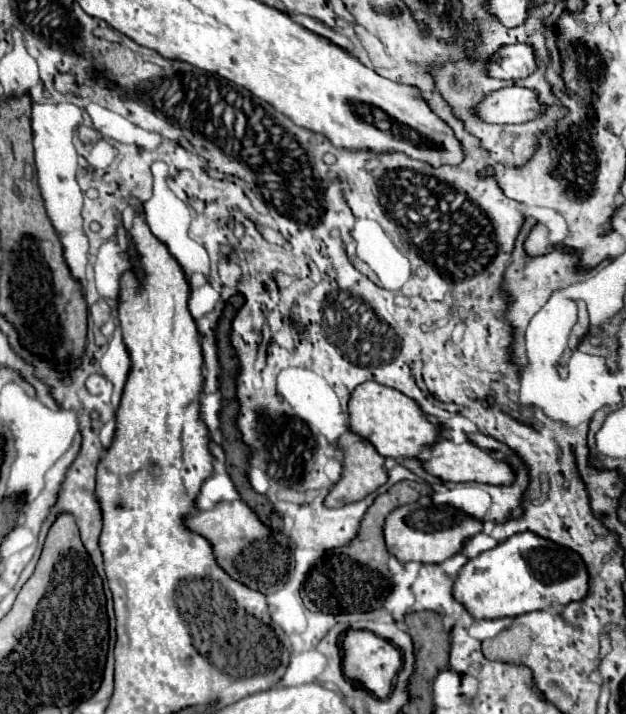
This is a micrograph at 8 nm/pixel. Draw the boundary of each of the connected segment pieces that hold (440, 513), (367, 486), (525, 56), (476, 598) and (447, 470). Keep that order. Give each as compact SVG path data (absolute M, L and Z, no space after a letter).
M428 499L402 505L390 513L384 525L384 539L390 555L398 561L442 563L462 551L464 543L482 531L482 521L450 505L434 505Z
M344 433L342 441L338 441L338 447L344 451L344 477L334 485L334 489L326 497L328 507L344 507L356 501L362 501L366 495L374 493L378 487L382 487L388 481L388 471L384 467L384 457L376 451L376 447L360 437L358 433Z
M518 43L518 45L506 45L502 47L494 61L488 67L488 73L496 79L524 79L532 75L538 69L536 55L532 45Z
M528 531L516 533L494 549L470 559L456 577L454 597L466 605L474 619L518 617L552 605L582 601L588 595L588 581L588 569L576 551Z
M440 439L434 447L430 447L430 455L424 457L424 469L444 481L478 481L478 483L488 483L488 485L512 485L516 475L514 469L502 461L490 455L490 451L476 447L474 443L466 441L466 443L452 443L448 439Z

